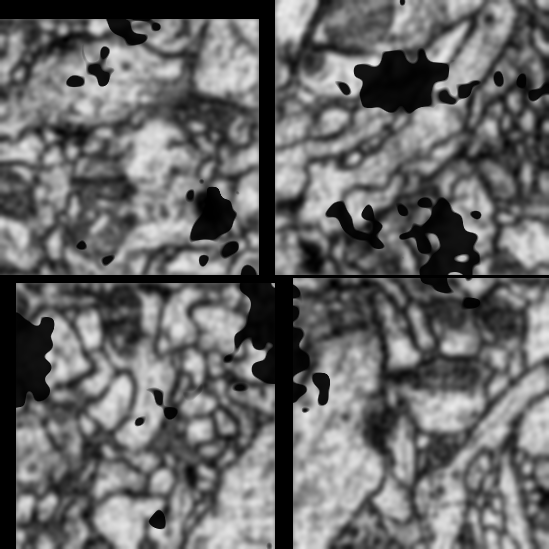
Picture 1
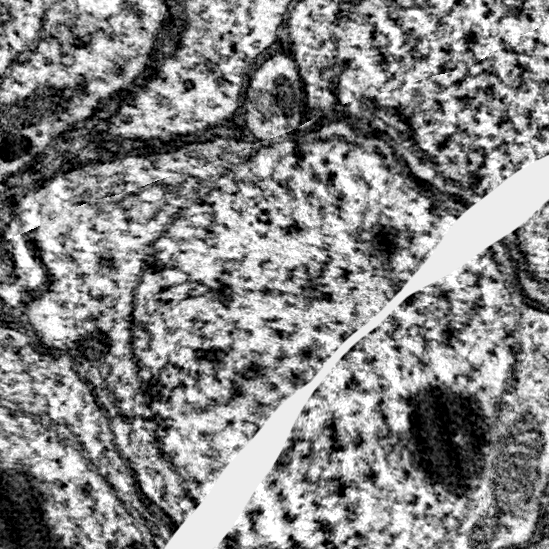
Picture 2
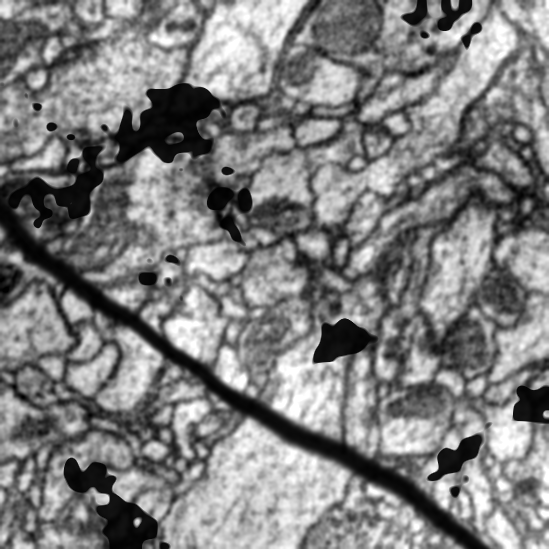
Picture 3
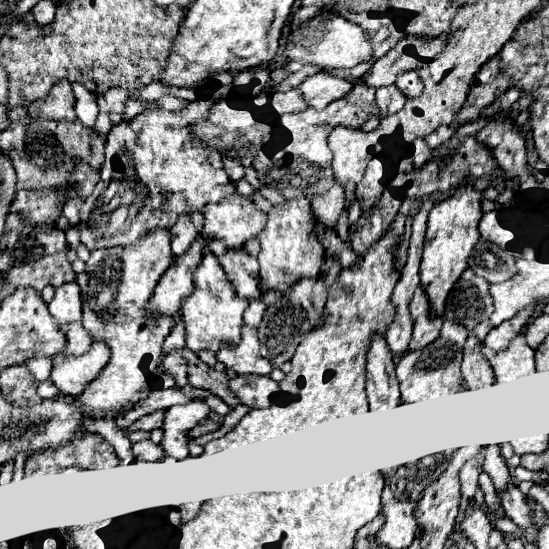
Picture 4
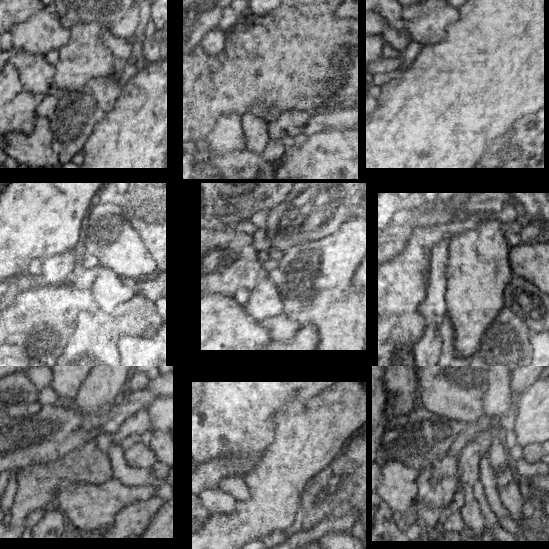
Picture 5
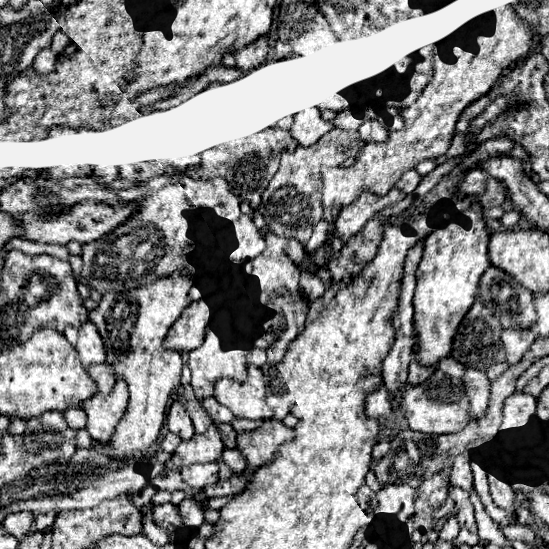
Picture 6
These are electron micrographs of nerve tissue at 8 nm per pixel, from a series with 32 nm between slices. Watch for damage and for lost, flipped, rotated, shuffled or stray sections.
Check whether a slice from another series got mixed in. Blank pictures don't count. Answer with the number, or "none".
2

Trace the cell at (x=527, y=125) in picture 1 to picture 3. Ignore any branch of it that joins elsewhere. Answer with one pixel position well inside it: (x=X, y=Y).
(x=523, y=135)

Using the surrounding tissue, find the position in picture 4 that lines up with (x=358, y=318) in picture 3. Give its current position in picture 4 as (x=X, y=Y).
(x=370, y=298)

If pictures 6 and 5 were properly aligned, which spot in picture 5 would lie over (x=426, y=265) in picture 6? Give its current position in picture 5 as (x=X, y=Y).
(x=453, y=267)

